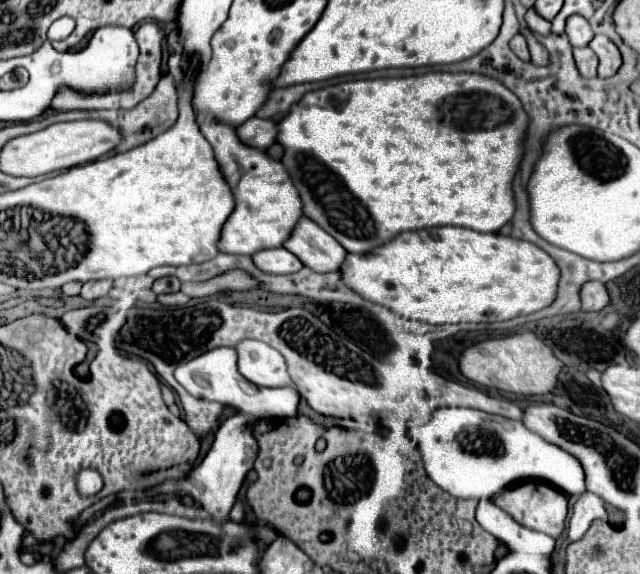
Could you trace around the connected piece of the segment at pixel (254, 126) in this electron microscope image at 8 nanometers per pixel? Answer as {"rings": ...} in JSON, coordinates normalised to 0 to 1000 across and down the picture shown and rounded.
{"rings":[[[394,204],[372,221],[375,242],[384,253],[394,253],[403,260],[419,260],[422,253],[428,253],[431,232],[434,232],[434,214],[425,207],[406,207],[406,204]]]}

